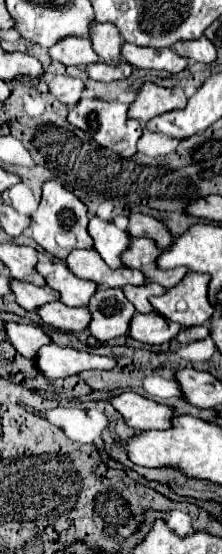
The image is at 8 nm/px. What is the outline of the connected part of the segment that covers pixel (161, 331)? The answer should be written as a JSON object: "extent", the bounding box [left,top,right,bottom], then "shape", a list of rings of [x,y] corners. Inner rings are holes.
{"extent":[129,312,181,344],"shape":[[[157,312],[151,314],[135,314],[129,326],[131,338],[145,342],[145,344],[165,344],[179,334],[181,326],[159,316]]]}

